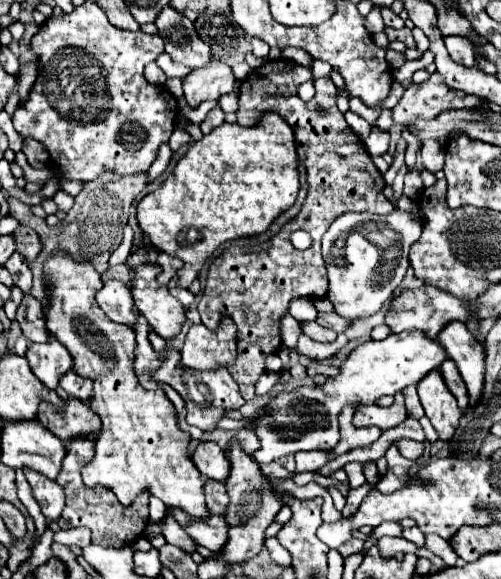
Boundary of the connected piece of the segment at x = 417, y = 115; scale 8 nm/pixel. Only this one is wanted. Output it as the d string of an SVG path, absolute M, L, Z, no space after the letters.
M433 73L423 83L411 83L405 91L399 105L393 109L393 121L407 125L407 123L421 123L431 121L443 111L451 109L477 109L485 101L455 89L449 89L439 73Z

